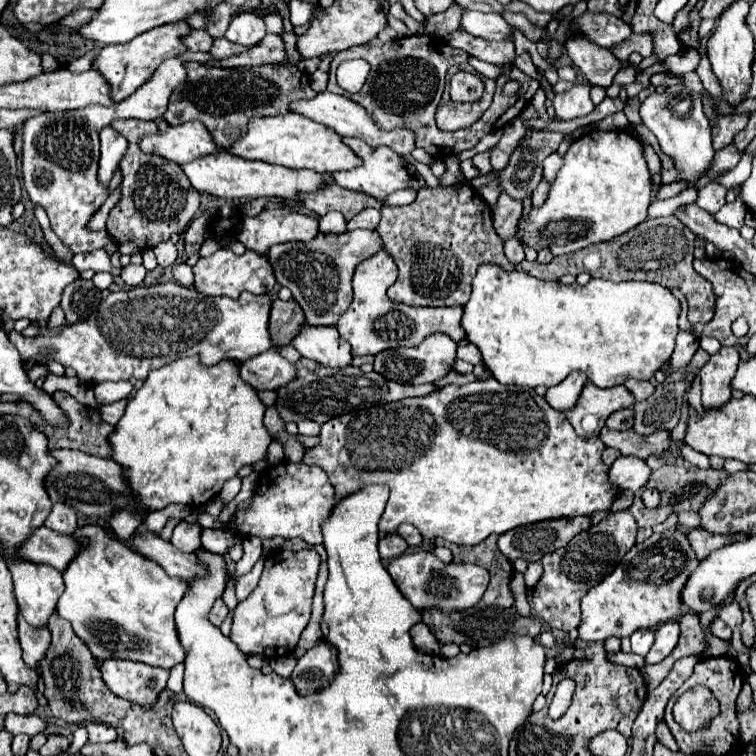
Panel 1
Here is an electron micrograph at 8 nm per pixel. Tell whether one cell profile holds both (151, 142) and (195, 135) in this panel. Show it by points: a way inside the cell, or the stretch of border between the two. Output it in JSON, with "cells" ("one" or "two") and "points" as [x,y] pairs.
{"cells":"one","points":[[174,135]]}

